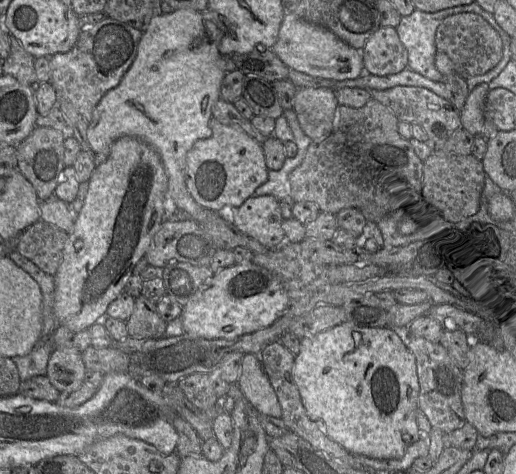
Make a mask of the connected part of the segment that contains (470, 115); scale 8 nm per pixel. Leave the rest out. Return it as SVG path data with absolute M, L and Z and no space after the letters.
M482 83L470 91L460 112L462 128L472 135L481 135L485 122L484 106L488 92L488 83Z

